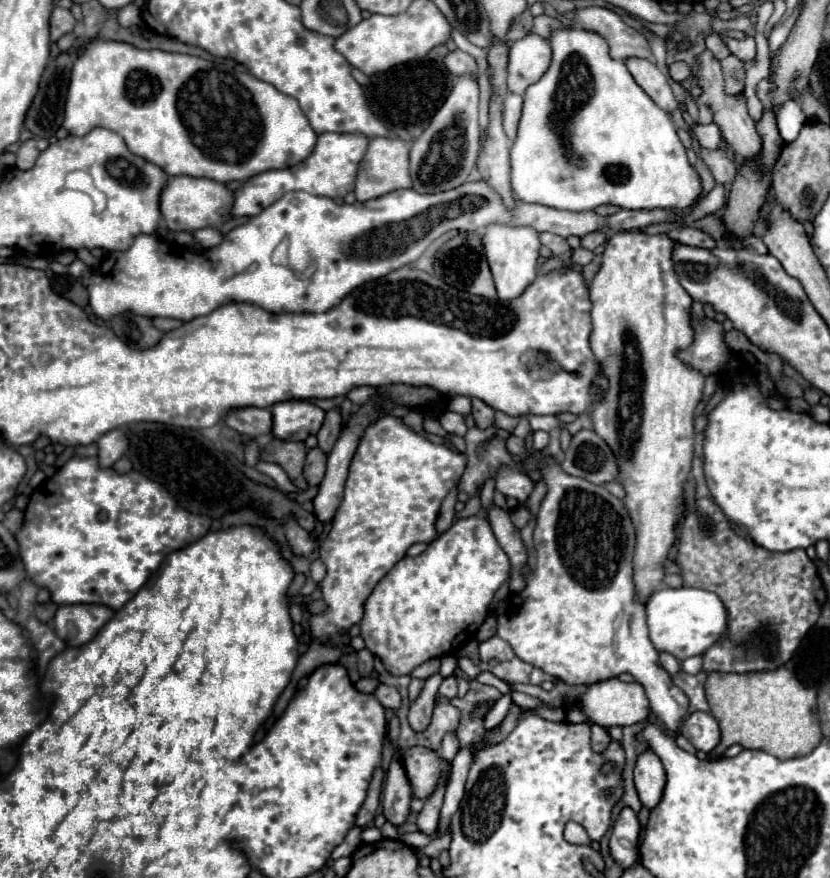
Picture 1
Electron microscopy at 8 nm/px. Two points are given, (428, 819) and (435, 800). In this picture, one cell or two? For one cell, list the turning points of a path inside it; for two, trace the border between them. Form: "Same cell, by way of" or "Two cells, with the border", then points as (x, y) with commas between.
Same cell, by way of (429, 809)

